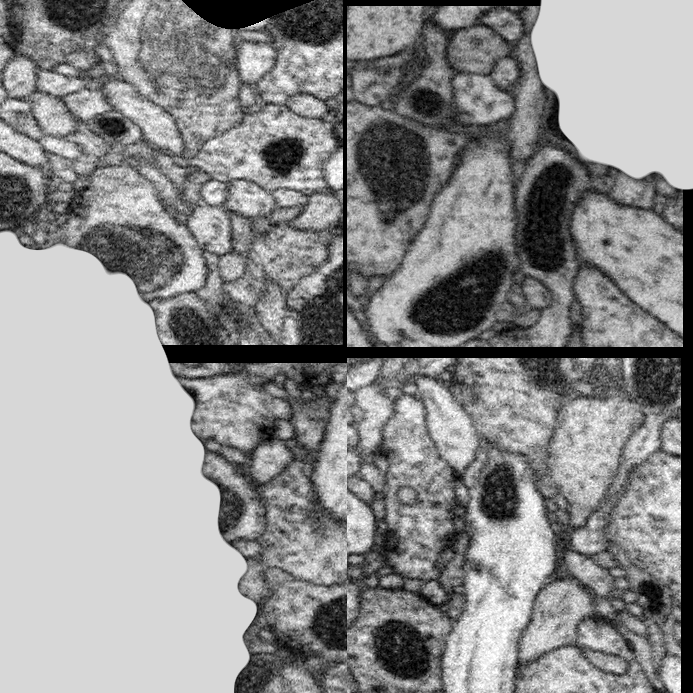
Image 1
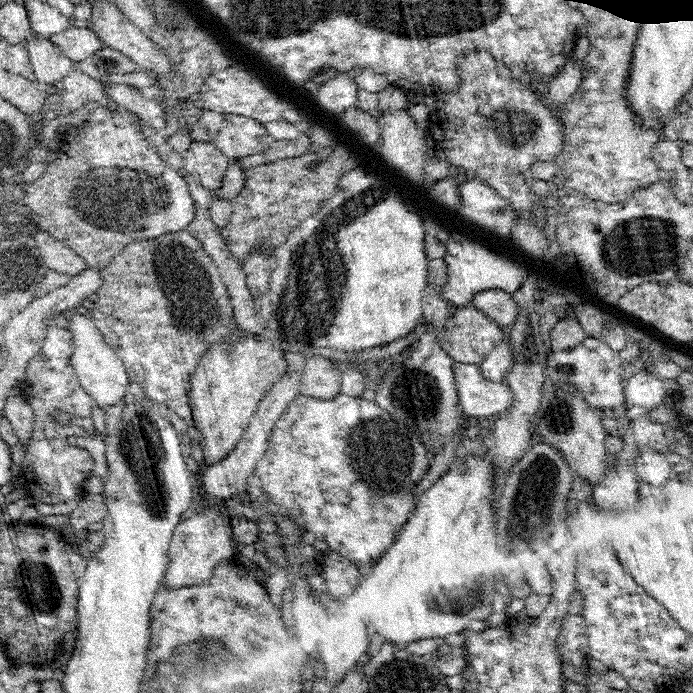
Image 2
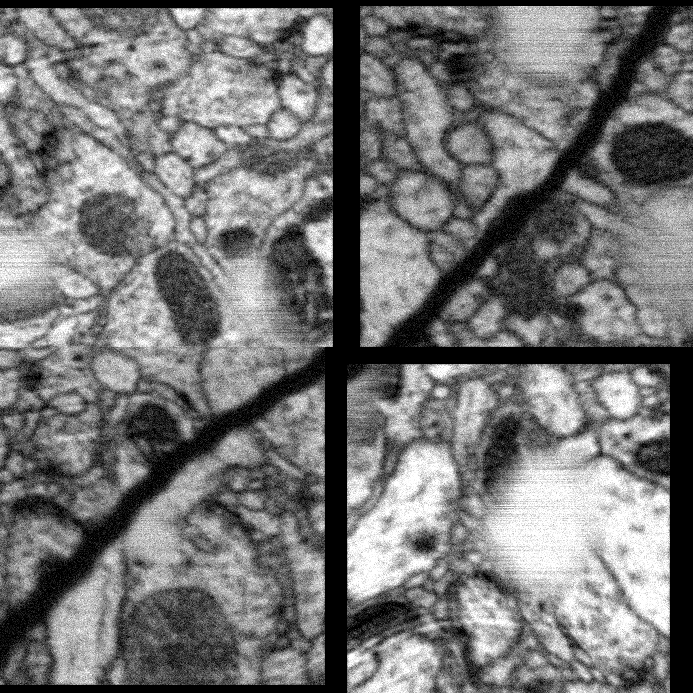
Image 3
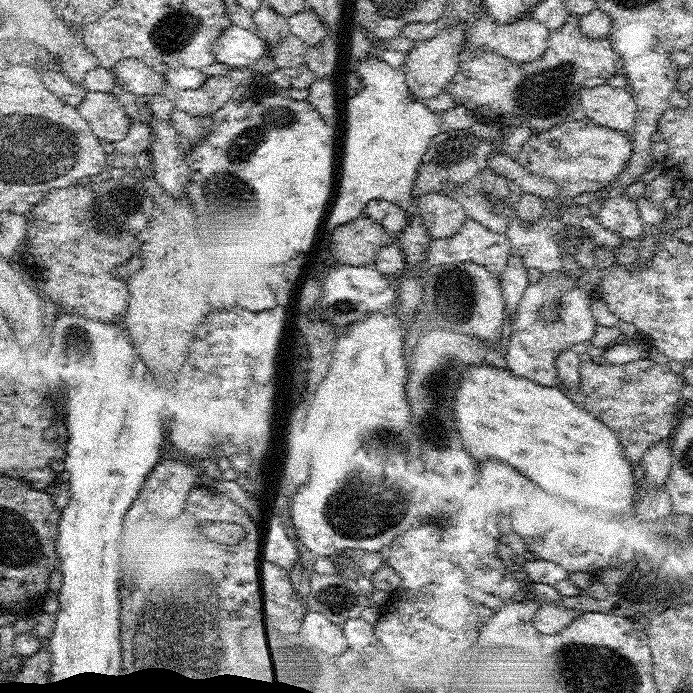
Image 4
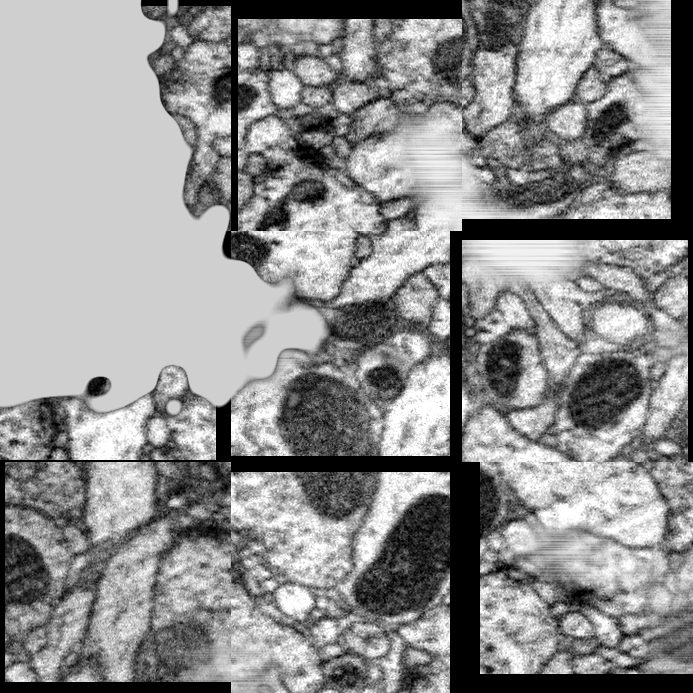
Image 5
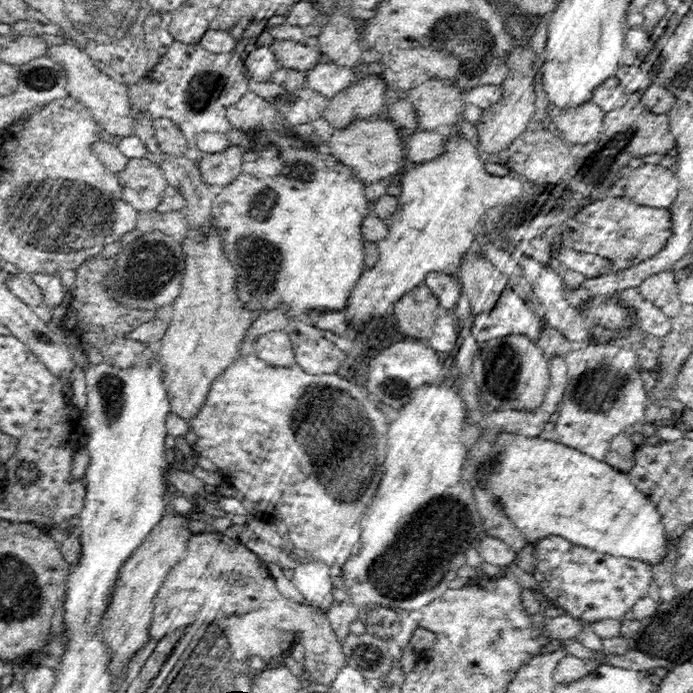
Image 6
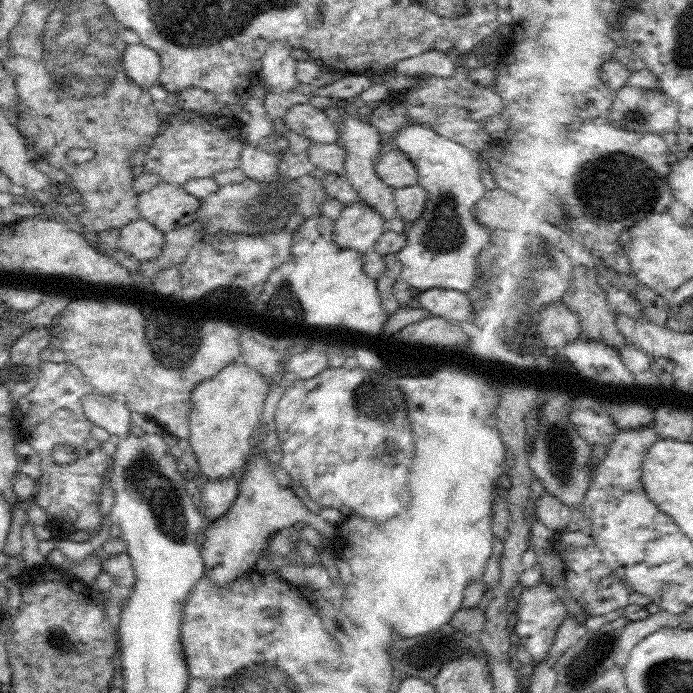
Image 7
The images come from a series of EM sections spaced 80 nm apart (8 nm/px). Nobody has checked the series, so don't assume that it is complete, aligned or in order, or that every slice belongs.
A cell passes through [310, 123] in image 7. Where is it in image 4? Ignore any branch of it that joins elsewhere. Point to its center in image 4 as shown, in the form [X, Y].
[286, 2]

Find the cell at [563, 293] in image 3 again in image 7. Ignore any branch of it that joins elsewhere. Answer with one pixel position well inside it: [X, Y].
[561, 322]

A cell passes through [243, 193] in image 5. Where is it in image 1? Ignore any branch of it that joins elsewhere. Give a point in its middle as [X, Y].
[322, 210]

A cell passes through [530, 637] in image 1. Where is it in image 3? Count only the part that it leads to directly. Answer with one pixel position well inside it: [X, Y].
[194, 469]

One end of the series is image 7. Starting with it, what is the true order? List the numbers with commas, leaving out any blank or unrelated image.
7, 3, 2, 1, 4, 6, 5

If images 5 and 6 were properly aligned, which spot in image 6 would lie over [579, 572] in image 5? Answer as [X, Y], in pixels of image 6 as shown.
[561, 578]

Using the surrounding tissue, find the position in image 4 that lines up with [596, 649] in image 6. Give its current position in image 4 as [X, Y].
[579, 596]

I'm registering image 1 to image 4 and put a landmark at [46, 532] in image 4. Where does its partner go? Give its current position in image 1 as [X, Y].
[437, 646]

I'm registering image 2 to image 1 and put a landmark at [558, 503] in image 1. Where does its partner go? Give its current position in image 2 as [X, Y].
[199, 443]

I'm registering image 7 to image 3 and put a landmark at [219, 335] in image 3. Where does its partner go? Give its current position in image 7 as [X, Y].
[202, 348]

